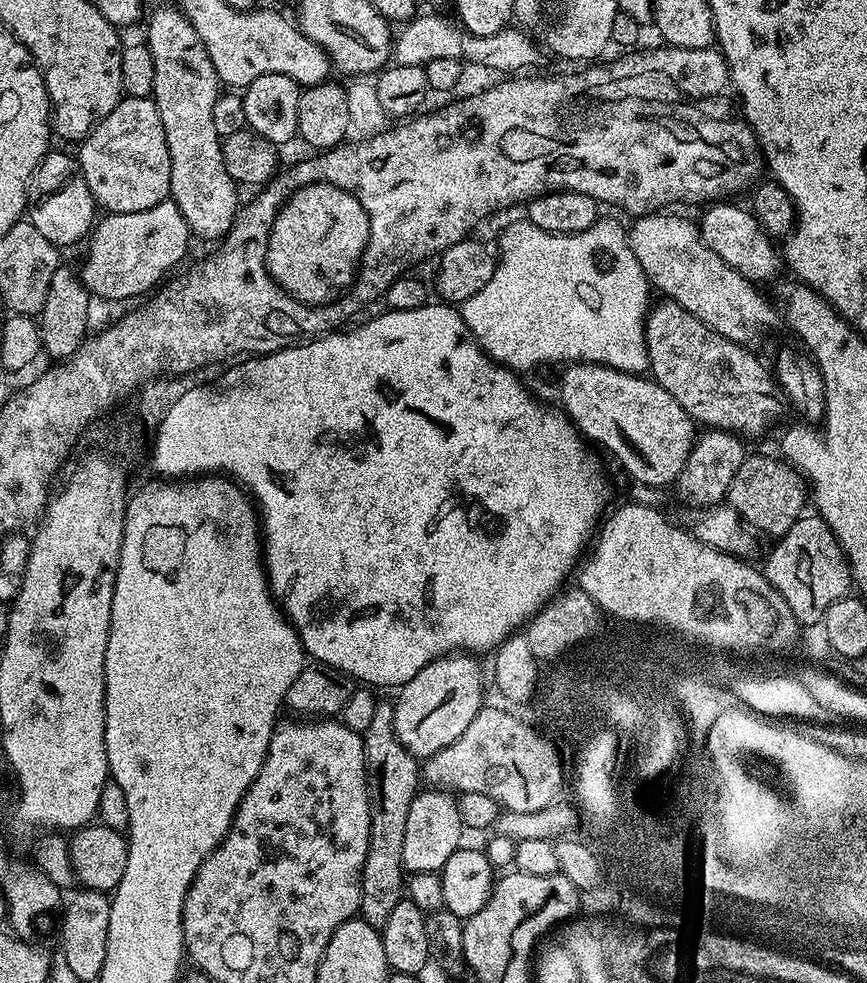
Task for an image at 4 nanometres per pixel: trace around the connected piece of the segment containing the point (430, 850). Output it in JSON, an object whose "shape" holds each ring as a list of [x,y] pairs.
{"shape":[[[421,790],[416,793],[414,802],[410,802],[406,834],[402,841],[405,873],[439,872],[446,866],[450,854],[454,854],[461,847],[460,835],[465,835],[466,829],[456,801],[457,797],[448,790]]]}

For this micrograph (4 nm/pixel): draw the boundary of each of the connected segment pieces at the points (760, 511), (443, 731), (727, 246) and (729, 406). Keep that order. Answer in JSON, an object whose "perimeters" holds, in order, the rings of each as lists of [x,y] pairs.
{"perimeters":[[[[745,455],[730,482],[726,500],[745,524],[761,533],[764,531],[771,538],[779,538],[786,534],[786,530],[790,530],[790,526],[794,526],[794,522],[805,511],[806,484],[791,464],[773,456]]],[[[449,654],[430,661],[410,682],[399,689],[400,697],[392,708],[392,725],[398,742],[411,756],[427,758],[438,754],[474,722],[484,700],[480,685],[480,664],[472,654]]],[[[713,202],[703,209],[704,217],[698,220],[700,237],[706,242],[706,246],[710,246],[710,250],[714,250],[714,254],[718,254],[718,258],[722,258],[722,262],[726,262],[726,266],[738,270],[738,274],[742,274],[747,280],[771,281],[777,275],[776,267],[781,267],[782,264],[777,245],[776,248],[772,245],[775,243],[747,207],[739,208],[732,203],[736,202]]],[[[667,298],[651,305],[644,321],[644,341],[648,347],[648,368],[651,379],[661,384],[690,414],[697,425],[707,426],[712,430],[739,434],[741,437],[760,436],[767,428],[772,428],[780,420],[780,415],[786,409],[782,399],[780,385],[778,385],[770,371],[769,365],[763,364],[752,353],[751,347],[736,344],[730,338],[722,338],[706,322],[702,322],[690,310],[678,306],[678,302]]]]}

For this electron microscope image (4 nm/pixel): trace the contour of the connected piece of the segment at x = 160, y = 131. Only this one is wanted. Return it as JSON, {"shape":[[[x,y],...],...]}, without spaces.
{"shape":[[[124,96],[118,102],[118,106],[114,106],[114,110],[106,114],[106,118],[102,118],[102,122],[92,127],[88,137],[79,141],[78,148],[80,169],[86,178],[86,186],[90,186],[90,194],[105,213],[140,213],[169,199],[170,150],[166,146],[166,134],[155,100],[147,96]]]}

